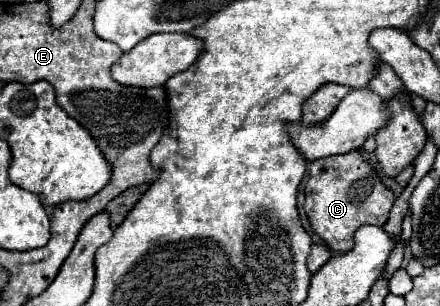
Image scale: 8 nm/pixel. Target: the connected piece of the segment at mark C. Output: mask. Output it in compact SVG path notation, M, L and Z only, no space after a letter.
M362 149L348 151L344 155L316 159L308 165L308 183L304 211L310 219L312 229L320 239L336 253L348 251L354 245L354 231L364 225L384 225L388 213L396 201L394 191L390 191L376 175L374 167L368 163L368 157Z

